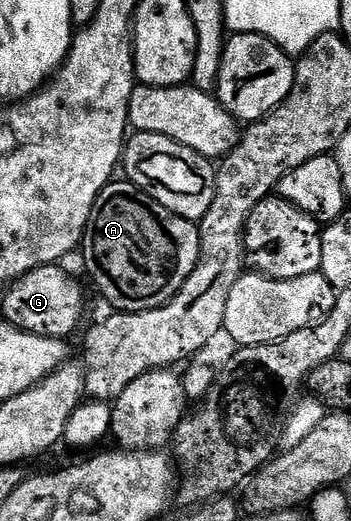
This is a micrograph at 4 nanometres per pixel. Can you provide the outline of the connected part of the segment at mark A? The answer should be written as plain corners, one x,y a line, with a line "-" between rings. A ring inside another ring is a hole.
110,181
93,202
79,256
98,293
113,306
110,308
114,312
150,311
170,303
181,290
175,283
181,243
177,237
171,239
161,225
161,217
169,212
167,208
150,205
132,183
117,182

